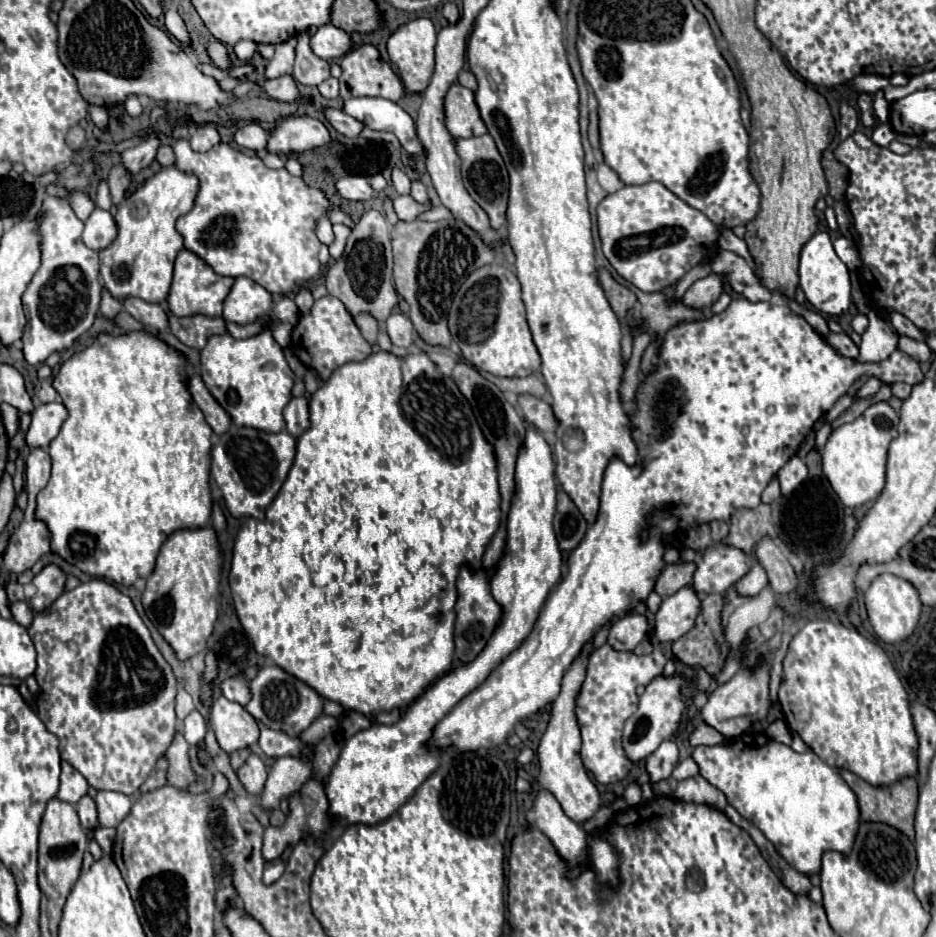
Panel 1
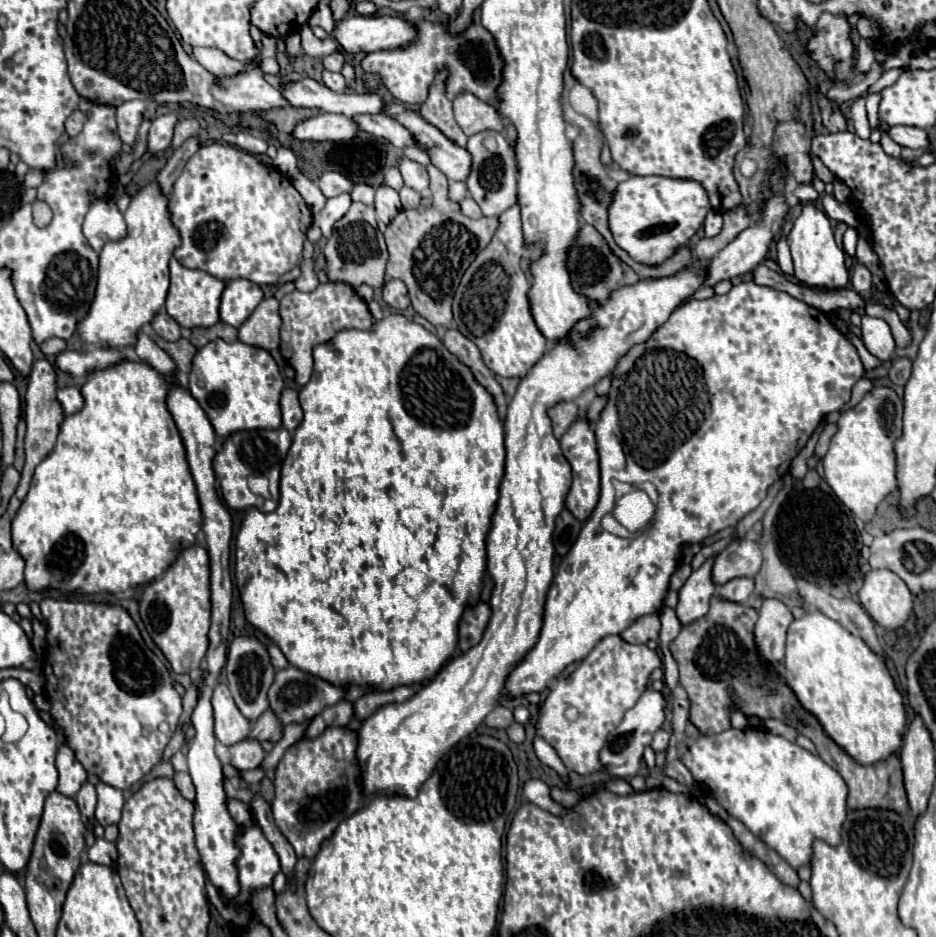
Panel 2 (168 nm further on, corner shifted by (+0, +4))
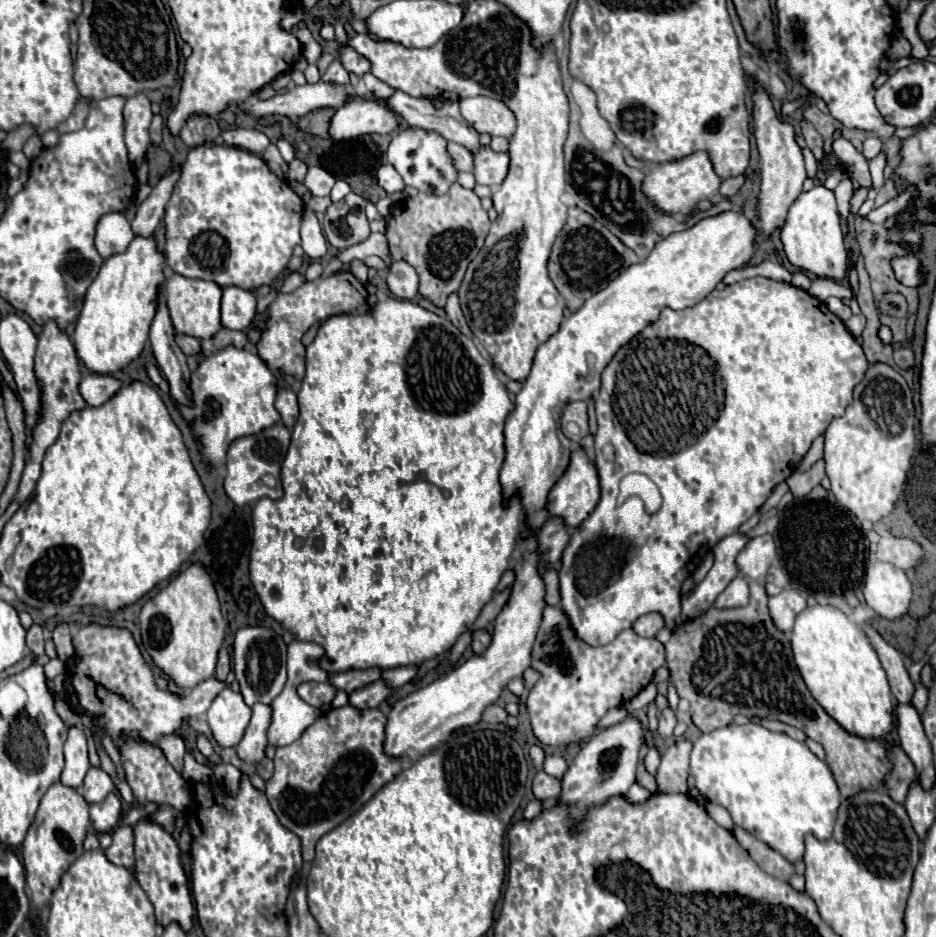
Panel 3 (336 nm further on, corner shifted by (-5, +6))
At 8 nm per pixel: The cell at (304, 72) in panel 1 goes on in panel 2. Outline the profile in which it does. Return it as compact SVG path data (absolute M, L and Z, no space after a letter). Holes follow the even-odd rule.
M339 51L333 53L333 55L323 57L323 69L327 69L327 71L341 71L341 67L343 67L343 55Z

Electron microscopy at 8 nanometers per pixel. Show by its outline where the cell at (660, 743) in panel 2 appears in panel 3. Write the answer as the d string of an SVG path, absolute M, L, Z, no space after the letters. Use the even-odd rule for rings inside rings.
M666 707L662 711L662 715L660 715L660 721L658 721L658 733L660 733L660 737L670 737L672 731L674 731L674 727L676 727L676 713L670 707Z

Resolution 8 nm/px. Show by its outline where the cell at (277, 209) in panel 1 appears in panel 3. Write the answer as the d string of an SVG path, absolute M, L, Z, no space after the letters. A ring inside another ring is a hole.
M200 145L190 149L186 163L182 165L182 175L174 187L174 193L166 205L166 215L164 215L164 223L166 223L166 261L168 261L168 269L172 269L174 273L188 277L188 279L202 279L202 281L214 281L220 287L240 287L240 289L248 289L254 291L260 285L270 285L276 275L288 265L294 247L300 243L300 221L302 221L302 211L304 205L300 201L300 197L290 189L286 179L278 179L264 163L262 157L248 153L244 149L236 149L236 147L228 147L228 145Z

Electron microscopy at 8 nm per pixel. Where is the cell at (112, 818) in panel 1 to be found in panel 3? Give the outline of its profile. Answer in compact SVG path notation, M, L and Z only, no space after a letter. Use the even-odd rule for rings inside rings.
M110 793L102 803L90 805L90 821L98 833L110 833L116 829L122 815L122 801L116 793Z

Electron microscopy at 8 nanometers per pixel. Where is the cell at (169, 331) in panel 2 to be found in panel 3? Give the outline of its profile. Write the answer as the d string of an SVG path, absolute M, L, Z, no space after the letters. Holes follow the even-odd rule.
M176 335L176 343L178 347L184 351L184 355L198 355L200 349L200 341L196 337L186 337L186 335Z

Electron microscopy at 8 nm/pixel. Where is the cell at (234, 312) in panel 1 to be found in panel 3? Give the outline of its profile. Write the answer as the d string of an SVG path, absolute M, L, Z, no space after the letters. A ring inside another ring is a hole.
M224 287L222 289L222 327L246 331L256 313L256 297L252 291L244 291L240 287Z

